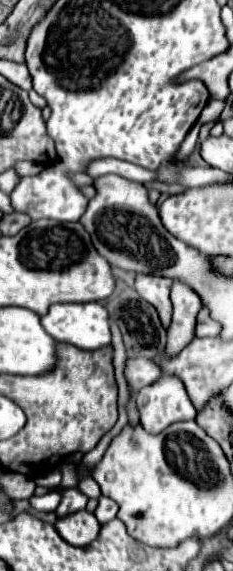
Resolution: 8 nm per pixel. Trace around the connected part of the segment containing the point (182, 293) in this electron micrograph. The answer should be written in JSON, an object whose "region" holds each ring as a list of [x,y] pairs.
{"region":[[[173,282],[171,302],[173,322],[167,330],[167,346],[161,352],[165,358],[177,356],[183,350],[183,346],[187,346],[195,338],[195,320],[197,312],[201,310],[201,298],[183,282]]]}

